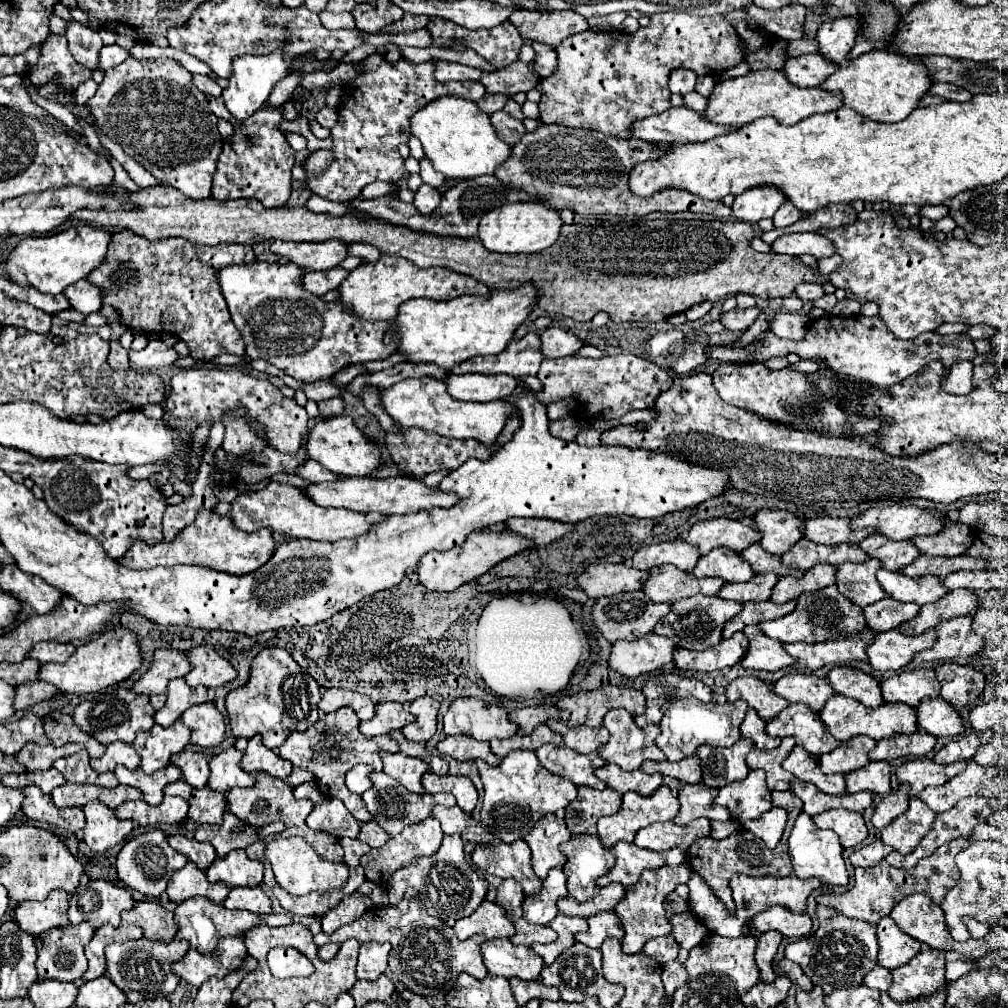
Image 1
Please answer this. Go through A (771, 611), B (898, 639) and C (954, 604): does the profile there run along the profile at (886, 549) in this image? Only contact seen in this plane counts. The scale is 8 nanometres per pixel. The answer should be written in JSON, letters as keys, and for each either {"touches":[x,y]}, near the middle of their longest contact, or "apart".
{"A":"apart","B":"apart","C":"apart"}

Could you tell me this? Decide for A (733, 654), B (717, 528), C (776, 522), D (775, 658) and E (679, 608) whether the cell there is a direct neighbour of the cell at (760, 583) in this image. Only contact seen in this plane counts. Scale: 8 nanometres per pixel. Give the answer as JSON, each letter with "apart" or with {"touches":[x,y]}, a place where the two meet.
{"A":"apart","B":"apart","C":"apart","D":"apart","E":{"touches":[728,599]}}

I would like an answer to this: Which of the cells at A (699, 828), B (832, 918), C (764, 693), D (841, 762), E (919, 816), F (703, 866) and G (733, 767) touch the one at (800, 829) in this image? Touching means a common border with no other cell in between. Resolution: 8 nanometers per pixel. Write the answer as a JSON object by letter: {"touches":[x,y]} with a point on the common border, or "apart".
{"A":"apart","B":"apart","C":"apart","D":"apart","E":"apart","F":{"touches":[787,843]},"G":"apart"}

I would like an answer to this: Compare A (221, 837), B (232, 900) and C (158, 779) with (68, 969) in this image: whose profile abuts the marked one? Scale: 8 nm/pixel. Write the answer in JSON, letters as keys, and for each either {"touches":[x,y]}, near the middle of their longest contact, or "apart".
{"A":"apart","B":"apart","C":"apart"}

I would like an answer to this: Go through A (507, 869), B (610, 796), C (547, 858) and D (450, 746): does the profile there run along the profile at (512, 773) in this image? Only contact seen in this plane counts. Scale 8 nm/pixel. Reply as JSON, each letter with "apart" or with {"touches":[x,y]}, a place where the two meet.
{"A":{"touches":[512,842]},"B":{"touches":[574,798]},"C":{"touches":[536,823]},"D":{"touches":[488,763]}}

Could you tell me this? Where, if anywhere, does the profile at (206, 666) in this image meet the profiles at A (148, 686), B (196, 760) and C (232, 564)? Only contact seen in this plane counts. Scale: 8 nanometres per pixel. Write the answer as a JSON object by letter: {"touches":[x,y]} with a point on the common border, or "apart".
{"A":{"touches":[188,663]},"B":"apart","C":"apart"}

